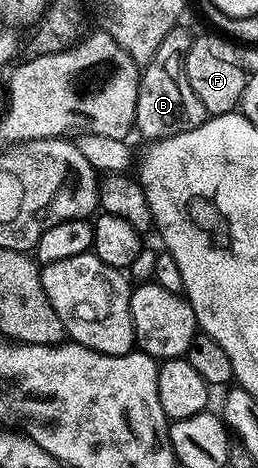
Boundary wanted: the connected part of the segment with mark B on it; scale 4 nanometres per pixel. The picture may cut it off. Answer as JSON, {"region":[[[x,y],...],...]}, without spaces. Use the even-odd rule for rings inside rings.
{"region":[[[178,25],[163,37],[159,49],[155,49],[155,57],[144,64],[141,80],[137,90],[136,134],[141,134],[145,141],[156,141],[175,137],[179,133],[187,133],[206,121],[203,101],[195,97],[195,89],[191,89],[191,81],[185,76],[185,58],[191,49],[194,32],[189,32],[185,25]]]}

